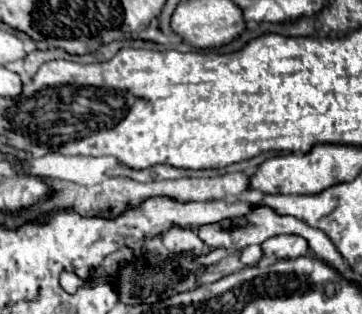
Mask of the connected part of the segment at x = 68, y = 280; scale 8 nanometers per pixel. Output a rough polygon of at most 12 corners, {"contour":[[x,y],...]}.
{"contour":[[66,273],[60,275],[64,291],[76,293],[84,285],[84,279]]}

